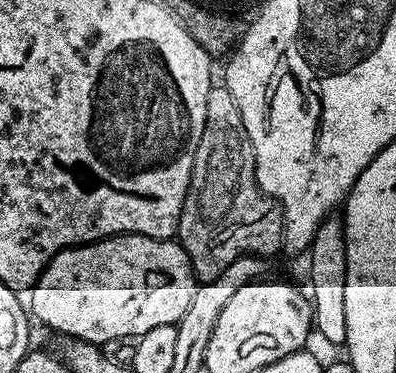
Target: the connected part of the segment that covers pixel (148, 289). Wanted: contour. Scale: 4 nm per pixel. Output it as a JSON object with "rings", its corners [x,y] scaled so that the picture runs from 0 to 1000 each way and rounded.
{"rings":[[[321,625],[222,657],[189,657],[141,678],[104,729],[104,745],[71,777],[68,828],[91,858],[96,850],[119,879],[136,882],[144,898],[265,930],[273,914],[295,920],[308,909],[351,909],[371,887],[391,887],[391,877],[444,871],[462,834],[482,823],[482,791],[492,791],[497,767],[477,686],[444,643]]]}

